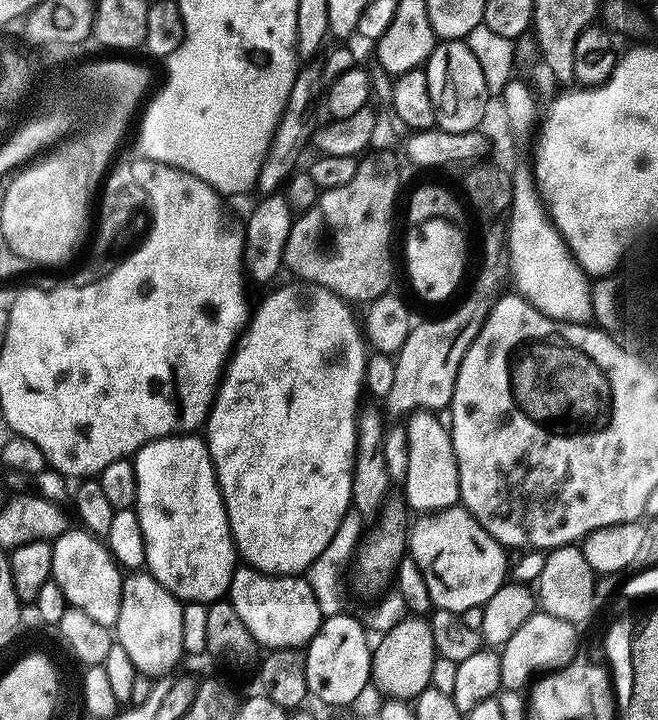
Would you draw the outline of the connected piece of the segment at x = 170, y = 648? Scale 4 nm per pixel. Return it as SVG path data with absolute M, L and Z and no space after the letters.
M132 570L124 576L122 586L122 602L118 610L118 618L114 625L114 640L130 654L130 662L134 662L137 673L144 673L151 678L159 678L169 675L172 667L179 662L180 656L185 655L182 646L182 604L177 600L174 593L166 590L162 582L158 582L152 577L152 573L147 570Z

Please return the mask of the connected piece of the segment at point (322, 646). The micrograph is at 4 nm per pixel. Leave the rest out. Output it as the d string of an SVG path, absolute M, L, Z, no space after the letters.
M352 614L323 617L320 629L314 638L306 645L304 665L306 666L306 682L309 693L317 696L324 704L352 704L364 692L364 687L372 680L372 653L373 645L368 645L368 636L365 625L355 620Z

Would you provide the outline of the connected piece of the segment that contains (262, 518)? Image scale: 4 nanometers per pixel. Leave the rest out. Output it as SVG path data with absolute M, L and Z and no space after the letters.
M292 282L296 284L284 284L281 288L273 287L268 297L265 298L261 304L260 309L251 313L250 319L246 325L246 331L241 335L227 365L226 371L221 379L220 387L216 390L216 398L212 401L212 410L208 414L206 421L206 429L208 428L208 436L206 435L206 443L208 446L208 453L212 459L212 465L216 468L216 480L220 483L220 496L224 500L224 508L228 512L228 525L232 531L232 541L236 544L237 553L241 557L244 556L251 567L257 568L260 572L266 572L274 576L294 576L297 574L307 573L308 569L312 567L312 563L318 559L327 548L327 544L335 538L335 532L339 530L340 523L347 514L349 508L353 507L352 500L352 476L353 468L356 462L356 442L357 442L357 419L358 413L361 411L360 406L360 392L362 396L362 389L366 384L366 369L368 367L368 357L370 355L369 349L366 347L366 336L362 331L361 321L358 316L352 313L353 305L345 300L343 296L336 295L335 292L329 288L323 288L321 284L309 284L307 282Z

